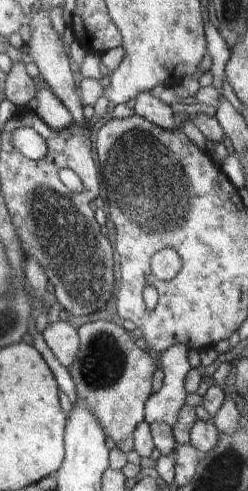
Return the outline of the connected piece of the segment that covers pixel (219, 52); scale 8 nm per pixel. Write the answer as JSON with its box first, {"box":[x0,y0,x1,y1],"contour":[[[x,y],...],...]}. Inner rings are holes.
{"box":[203,17,231,90],"contour":[[[209,17],[203,20],[203,30],[206,50],[210,54],[210,59],[212,59],[212,65],[208,71],[212,73],[213,77],[211,85],[217,90],[221,90],[222,83],[224,83],[225,65],[230,59],[231,51]]]}

